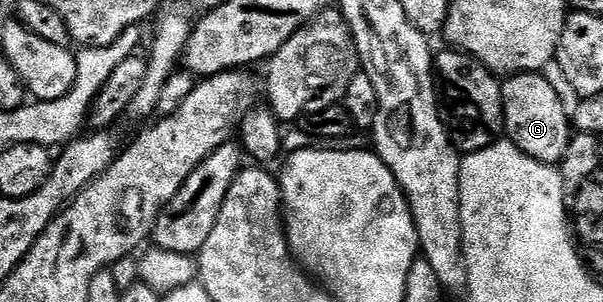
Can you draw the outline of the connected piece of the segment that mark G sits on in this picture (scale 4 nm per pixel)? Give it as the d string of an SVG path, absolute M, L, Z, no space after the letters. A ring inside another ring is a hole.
M543 72L513 74L502 83L505 104L505 138L525 156L558 167L573 137L573 118L559 90Z

